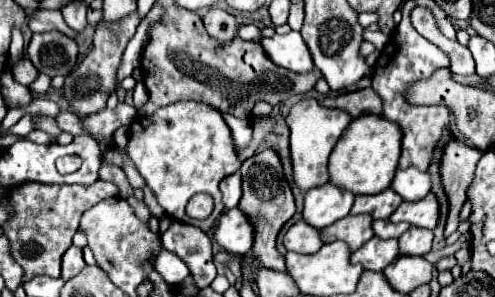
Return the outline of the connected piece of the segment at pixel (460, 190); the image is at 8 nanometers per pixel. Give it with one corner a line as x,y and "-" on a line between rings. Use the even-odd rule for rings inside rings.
449,142
441,158
441,180
449,198
449,218
445,236
451,236
459,226
459,212
467,200
467,188
475,176
475,164
479,162
479,150
461,142

